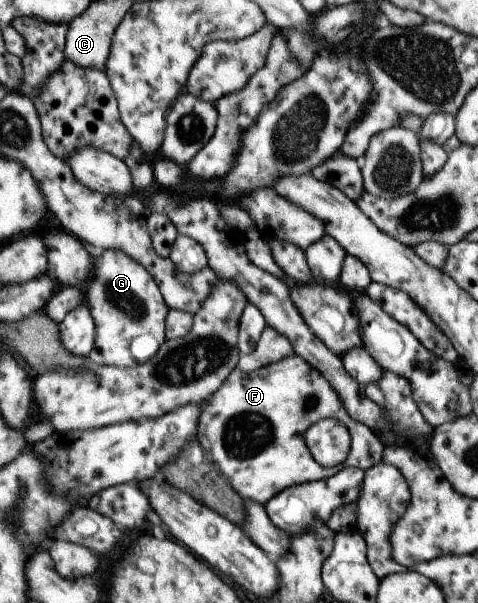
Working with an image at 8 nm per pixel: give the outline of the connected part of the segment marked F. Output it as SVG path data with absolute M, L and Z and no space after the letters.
M296 354L251 372L241 372L236 368L232 370L219 389L201 403L195 439L201 451L210 458L212 465L215 465L219 476L239 497L264 506L269 499L290 486L325 480L340 471L340 467L320 467L304 445L303 433L313 423L326 418L339 421L348 430L350 447L343 466L365 471L382 460L384 446L377 435L363 423L354 421L346 413L328 380Z

